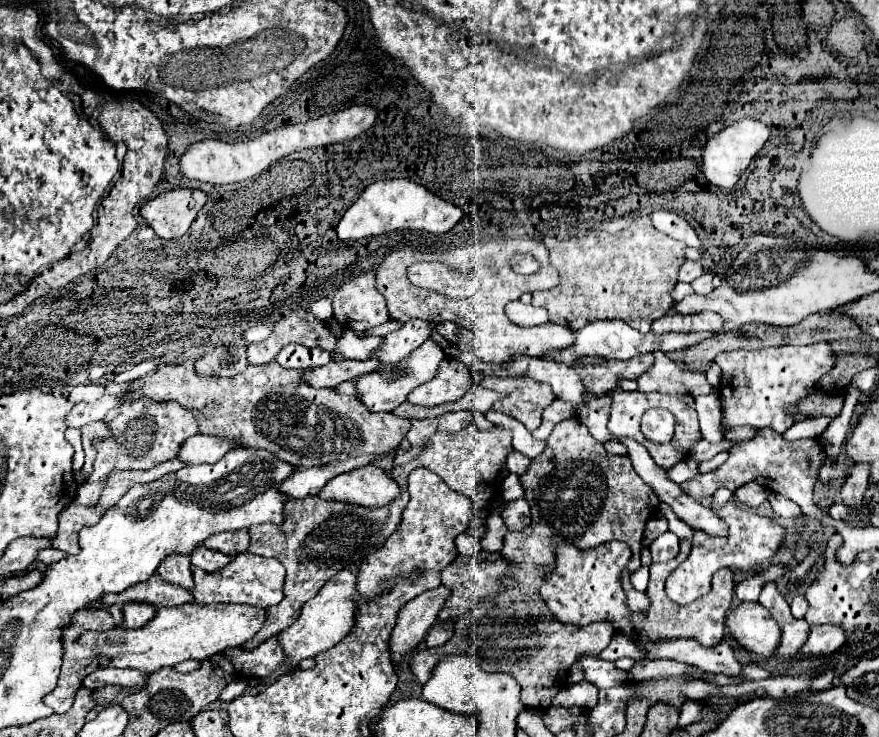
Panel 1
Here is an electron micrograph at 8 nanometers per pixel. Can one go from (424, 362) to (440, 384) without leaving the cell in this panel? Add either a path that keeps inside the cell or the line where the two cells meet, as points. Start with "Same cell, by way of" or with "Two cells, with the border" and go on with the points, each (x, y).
Two cells, with the border (407, 400), (409, 393), (413, 389), (433, 379), (437, 374), (441, 361), (446, 356)

